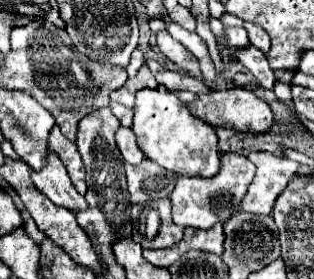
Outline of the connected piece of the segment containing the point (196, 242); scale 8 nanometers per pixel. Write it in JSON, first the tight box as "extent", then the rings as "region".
{"extent":[179,225,223,255],"region":[[[215,225],[211,229],[191,229],[185,227],[183,239],[179,243],[179,253],[189,251],[189,249],[199,249],[199,251],[211,251],[215,255],[223,253],[223,225]]]}

